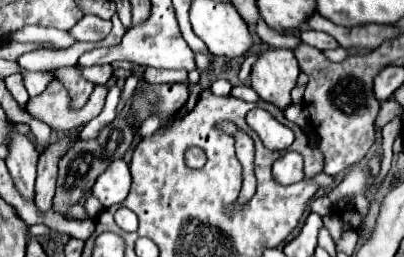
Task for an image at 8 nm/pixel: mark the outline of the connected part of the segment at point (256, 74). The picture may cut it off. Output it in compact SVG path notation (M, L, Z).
M269 48L259 54L251 68L251 88L261 100L271 102L279 108L291 104L291 90L299 76L297 58L287 48Z

